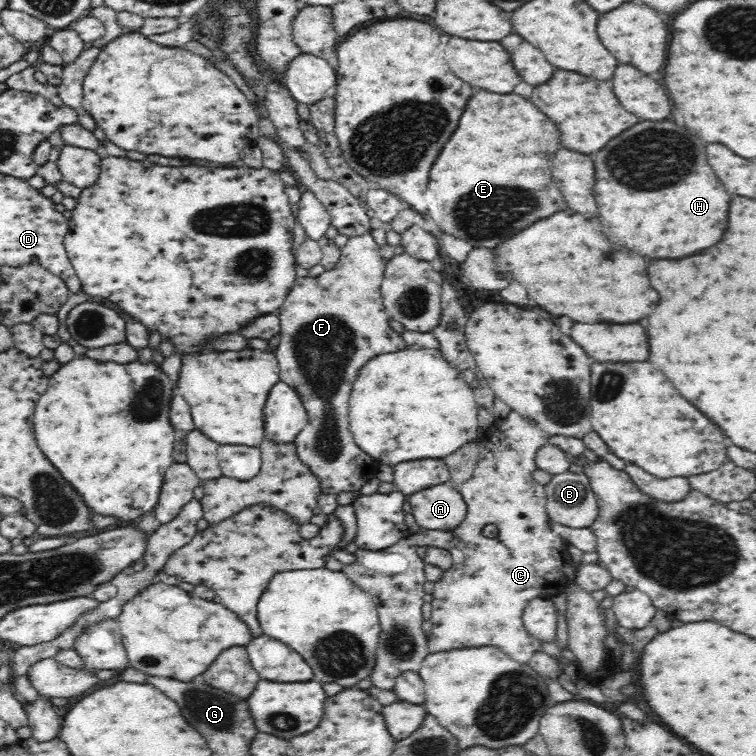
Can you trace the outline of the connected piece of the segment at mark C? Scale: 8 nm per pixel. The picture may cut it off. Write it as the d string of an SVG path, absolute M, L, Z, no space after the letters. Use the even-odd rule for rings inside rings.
M512 410L508 416L495 419L485 429L484 436L487 441L482 441L482 450L473 474L457 486L466 501L468 512L462 525L452 531L448 548L452 553L452 564L446 569L444 578L436 581L432 588L432 629L431 639L427 643L431 651L494 646L511 659L529 664L532 655L542 650L542 646L522 618L526 605L533 598L550 599L566 594L572 581L566 574L566 568L573 562L568 553L568 544L561 534L552 531L545 486L534 480L534 472L539 469L538 452L551 443L551 434ZM488 524L494 524L498 530L494 538L482 535L483 527Z

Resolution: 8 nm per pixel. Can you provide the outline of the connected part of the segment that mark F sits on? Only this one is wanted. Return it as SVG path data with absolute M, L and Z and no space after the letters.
M371 228L362 234L349 236L346 245L340 250L340 260L334 264L334 268L324 271L318 277L298 277L278 310L280 343L275 348L274 355L278 361L279 378L290 383L298 391L307 410L308 422L298 431L294 440L300 459L310 465L320 477L322 493L326 494L336 495L342 491L358 494L361 486L376 476L379 463L374 462L374 458L370 458L354 444L352 434L348 430L348 396L360 368L370 358L409 347L400 335L390 328L390 317L381 303L381 280L386 262L380 256L380 247L372 237Z

